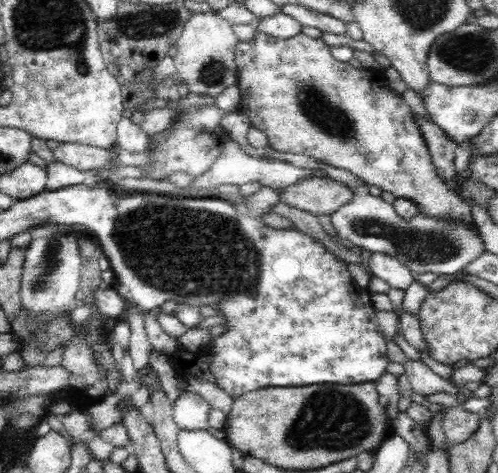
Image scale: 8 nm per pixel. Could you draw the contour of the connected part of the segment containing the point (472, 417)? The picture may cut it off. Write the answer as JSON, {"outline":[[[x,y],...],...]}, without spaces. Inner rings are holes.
{"outline":[[[448,406],[441,413],[443,433],[451,446],[470,438],[470,434],[478,428],[481,418],[478,413],[467,412],[460,406]]]}

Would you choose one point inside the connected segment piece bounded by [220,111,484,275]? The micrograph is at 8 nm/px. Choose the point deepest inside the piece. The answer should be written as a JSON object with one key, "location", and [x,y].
{"location":[424,245]}

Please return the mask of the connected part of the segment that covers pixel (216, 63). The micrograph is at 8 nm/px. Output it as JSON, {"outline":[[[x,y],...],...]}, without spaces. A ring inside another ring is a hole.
{"outline":[[[214,12],[192,13],[186,17],[184,28],[175,42],[176,54],[173,57],[175,67],[177,68],[176,78],[185,81],[185,90],[190,93],[206,94],[216,98],[220,92],[223,92],[228,86],[237,85],[237,64],[235,61],[235,48],[238,44],[237,36],[233,31],[233,25]]]}

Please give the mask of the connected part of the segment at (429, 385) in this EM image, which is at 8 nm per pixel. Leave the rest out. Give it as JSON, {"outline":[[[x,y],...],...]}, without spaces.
{"outline":[[[409,360],[405,368],[405,376],[412,383],[414,393],[424,397],[437,392],[456,393],[457,388],[448,382],[448,379],[434,373],[423,362],[412,362]]]}

